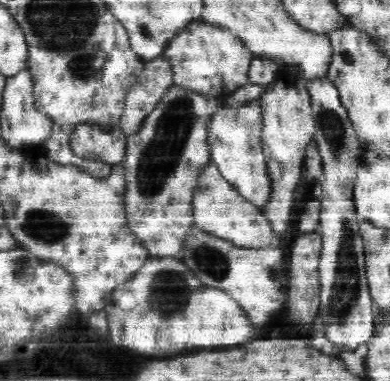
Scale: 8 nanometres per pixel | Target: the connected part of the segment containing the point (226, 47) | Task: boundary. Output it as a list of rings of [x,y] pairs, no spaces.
[[[201,20],[193,21],[188,28],[182,30],[167,45],[167,50],[162,54],[170,58],[174,64],[174,84],[181,88],[195,91],[197,94],[209,97],[210,99],[223,99],[242,86],[251,83],[249,71],[251,68],[254,54],[249,47],[237,37],[234,32],[228,31],[223,27],[207,24]]]

